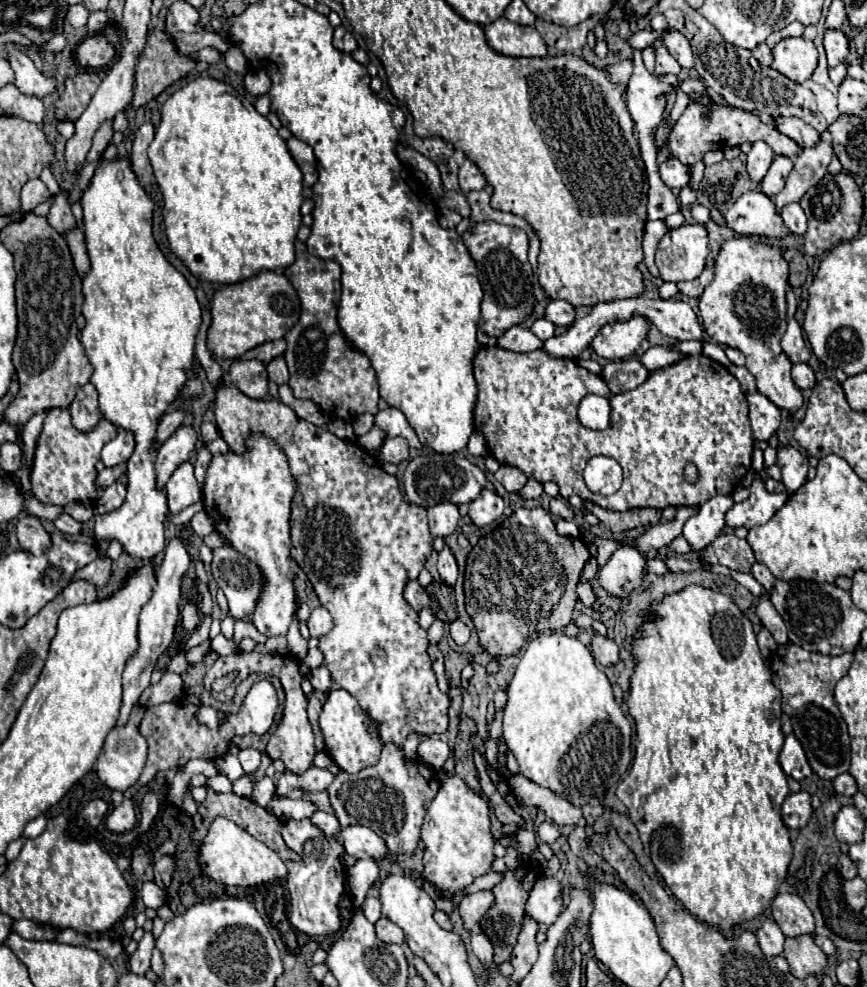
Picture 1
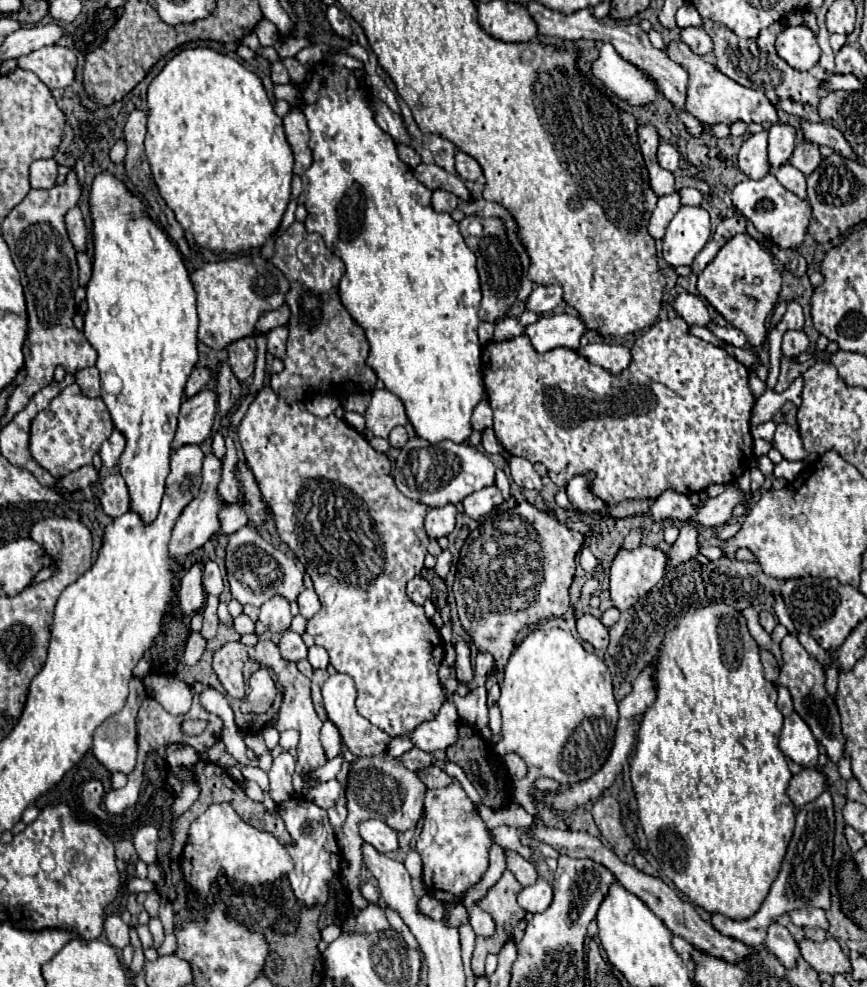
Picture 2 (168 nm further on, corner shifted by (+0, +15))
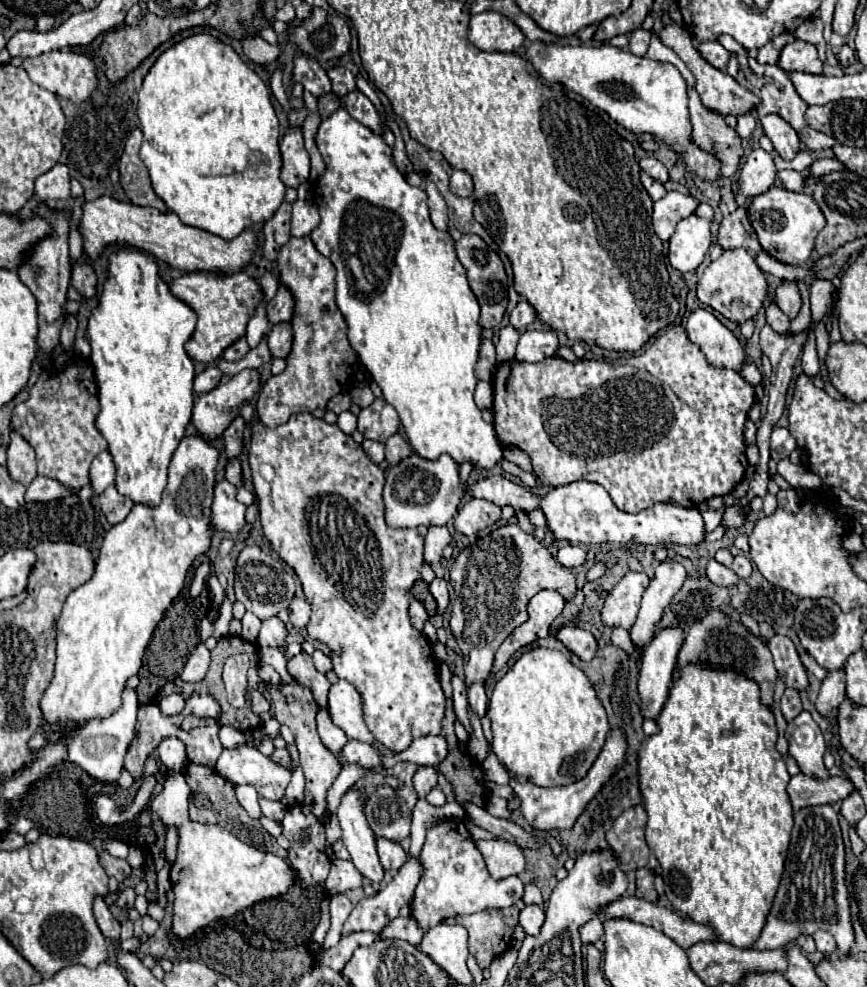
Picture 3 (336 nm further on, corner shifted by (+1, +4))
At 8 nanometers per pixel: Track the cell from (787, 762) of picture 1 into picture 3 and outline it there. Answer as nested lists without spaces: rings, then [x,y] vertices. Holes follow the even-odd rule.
[[[801,711],[793,721],[789,721],[785,737],[789,741],[789,755],[797,759],[801,773],[815,779],[829,779],[829,771],[823,763],[823,733],[811,719],[809,711]]]

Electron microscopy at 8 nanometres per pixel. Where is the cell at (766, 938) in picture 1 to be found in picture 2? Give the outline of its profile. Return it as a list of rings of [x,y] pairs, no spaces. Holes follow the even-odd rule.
[[[778,922],[770,924],[764,944],[776,954],[776,958],[786,968],[794,968],[796,966],[796,958],[800,956],[800,950],[796,946],[796,940],[792,938],[792,934],[784,926],[780,926]]]

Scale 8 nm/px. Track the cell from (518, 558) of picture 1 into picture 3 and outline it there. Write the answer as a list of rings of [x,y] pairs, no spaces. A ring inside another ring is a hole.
[[[519,525],[499,527],[475,545],[465,547],[451,565],[451,585],[455,589],[451,631],[465,657],[463,671],[467,687],[485,683],[495,663],[495,651],[503,639],[527,619],[527,603],[535,593],[553,589],[569,602],[578,589],[573,573],[557,563],[551,553],[529,533],[521,531]]]

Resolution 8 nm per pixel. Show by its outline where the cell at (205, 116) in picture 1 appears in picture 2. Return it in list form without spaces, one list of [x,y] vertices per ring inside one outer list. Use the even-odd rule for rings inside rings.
[[[190,48],[190,50],[182,50],[180,54],[176,54],[170,62],[166,62],[162,72],[152,80],[152,84],[148,88],[148,134],[146,134],[144,146],[146,146],[146,156],[148,156],[148,162],[150,162],[154,182],[160,190],[160,196],[174,210],[176,220],[180,222],[184,232],[194,238],[198,248],[212,250],[214,254],[238,254],[238,252],[244,252],[244,250],[260,248],[276,236],[276,232],[280,228],[280,222],[282,222],[282,216],[286,212],[286,206],[290,202],[294,156],[292,156],[290,144],[284,136],[282,118],[276,116],[276,112],[272,108],[272,102],[268,100],[266,90],[262,86],[262,80],[254,72],[246,70],[242,64],[238,64],[230,56],[218,54],[210,48]]]

